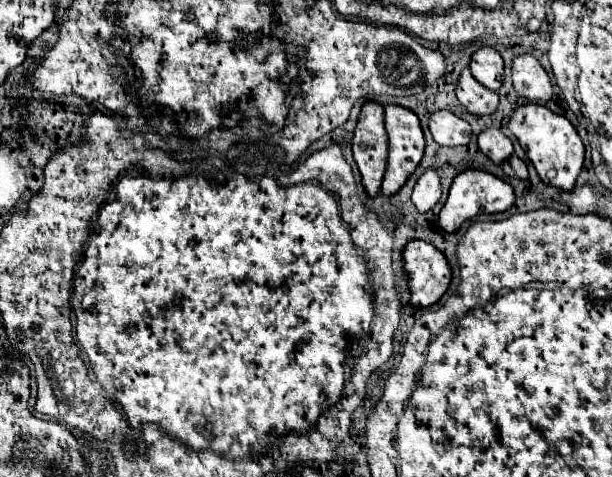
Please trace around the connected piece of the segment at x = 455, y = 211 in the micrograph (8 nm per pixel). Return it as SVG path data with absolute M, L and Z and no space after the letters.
M466 169L464 173L456 175L450 187L448 199L440 211L440 225L446 233L456 233L466 219L478 213L500 213L500 211L510 209L512 205L514 205L514 189L510 183L480 169Z

